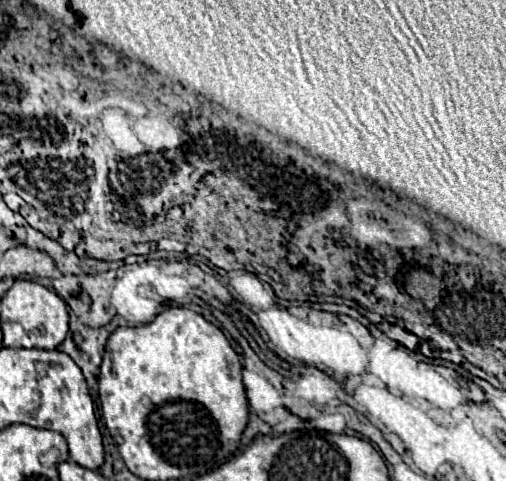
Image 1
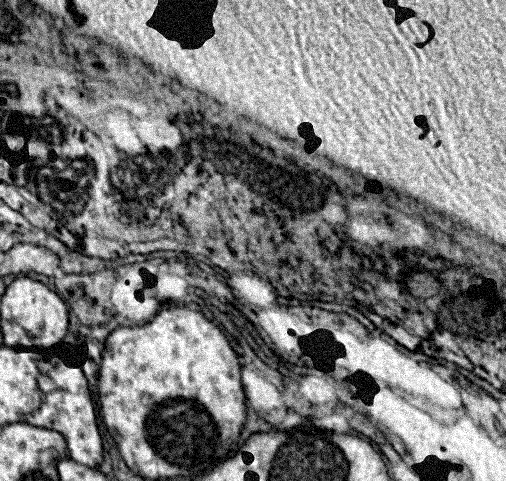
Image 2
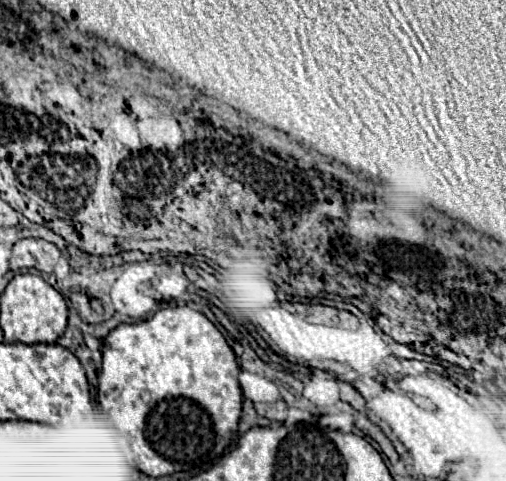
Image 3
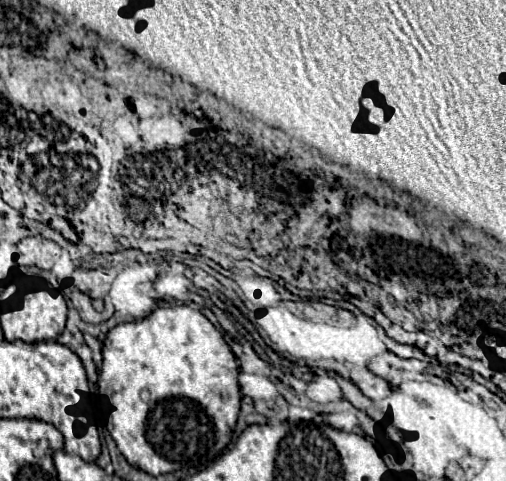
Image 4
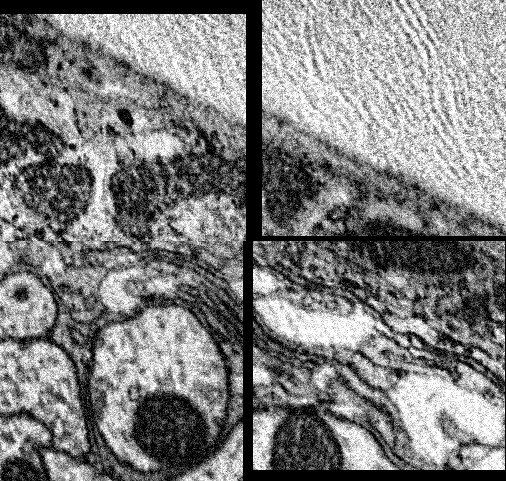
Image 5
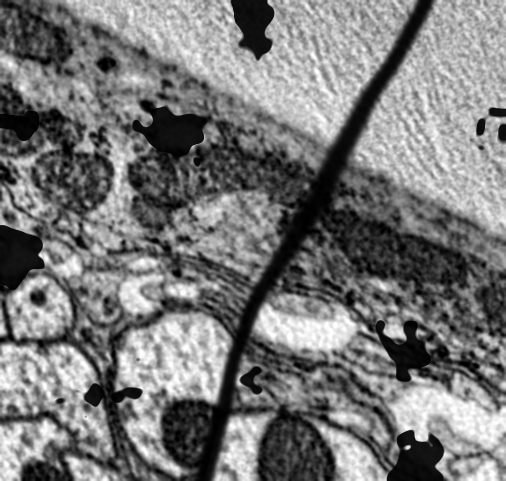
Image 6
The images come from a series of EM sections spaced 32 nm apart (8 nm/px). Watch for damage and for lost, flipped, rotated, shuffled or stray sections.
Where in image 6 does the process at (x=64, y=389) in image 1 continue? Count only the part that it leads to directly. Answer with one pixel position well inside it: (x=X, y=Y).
(x=27, y=379)

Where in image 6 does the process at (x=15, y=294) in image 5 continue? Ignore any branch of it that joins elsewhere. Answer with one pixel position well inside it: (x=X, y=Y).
(x=40, y=310)

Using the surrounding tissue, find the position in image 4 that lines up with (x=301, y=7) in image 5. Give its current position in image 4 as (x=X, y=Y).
(x=293, y=12)

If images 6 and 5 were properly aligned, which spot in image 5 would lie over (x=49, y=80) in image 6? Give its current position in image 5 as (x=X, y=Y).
(x=33, y=91)

